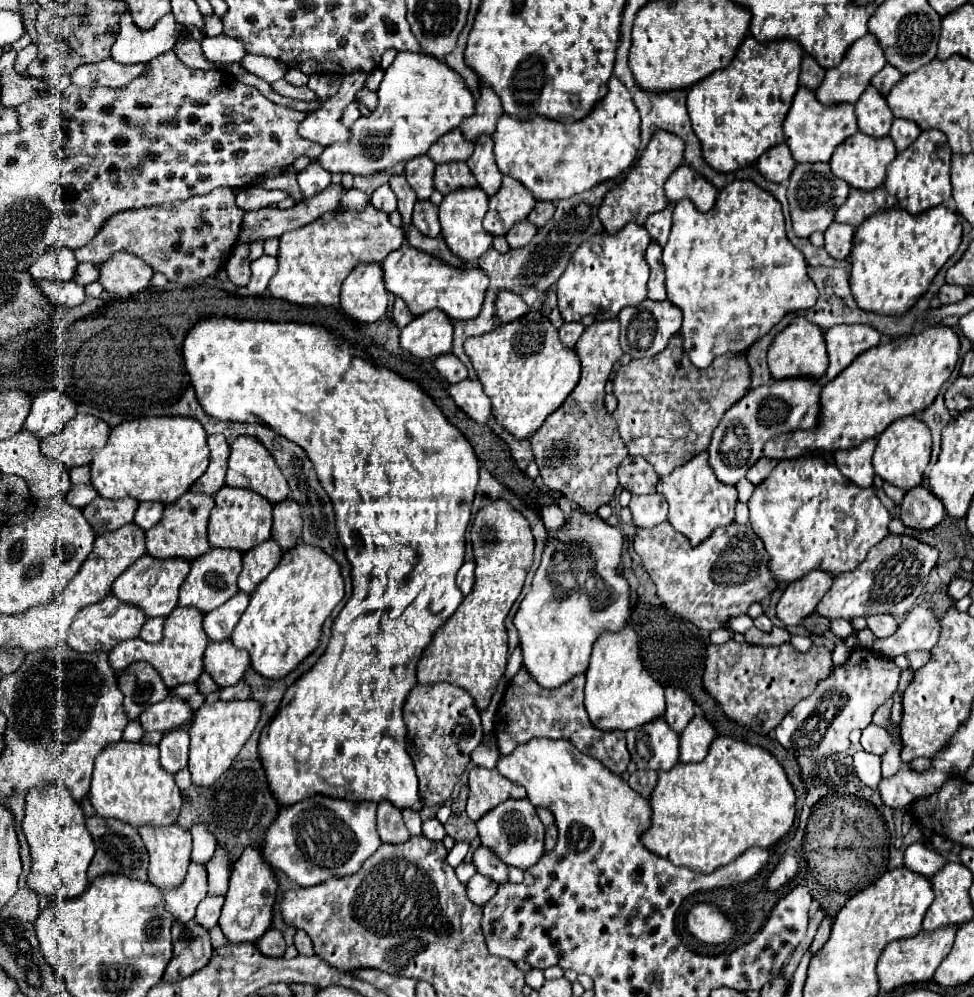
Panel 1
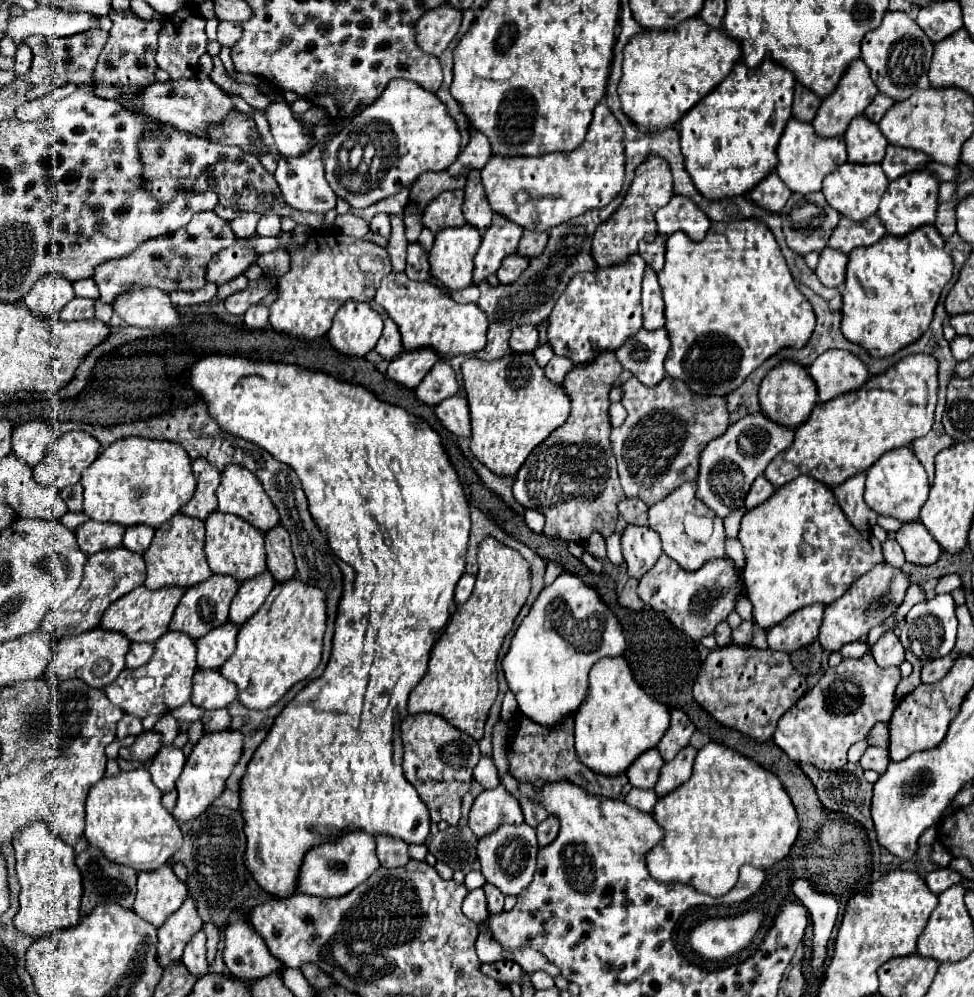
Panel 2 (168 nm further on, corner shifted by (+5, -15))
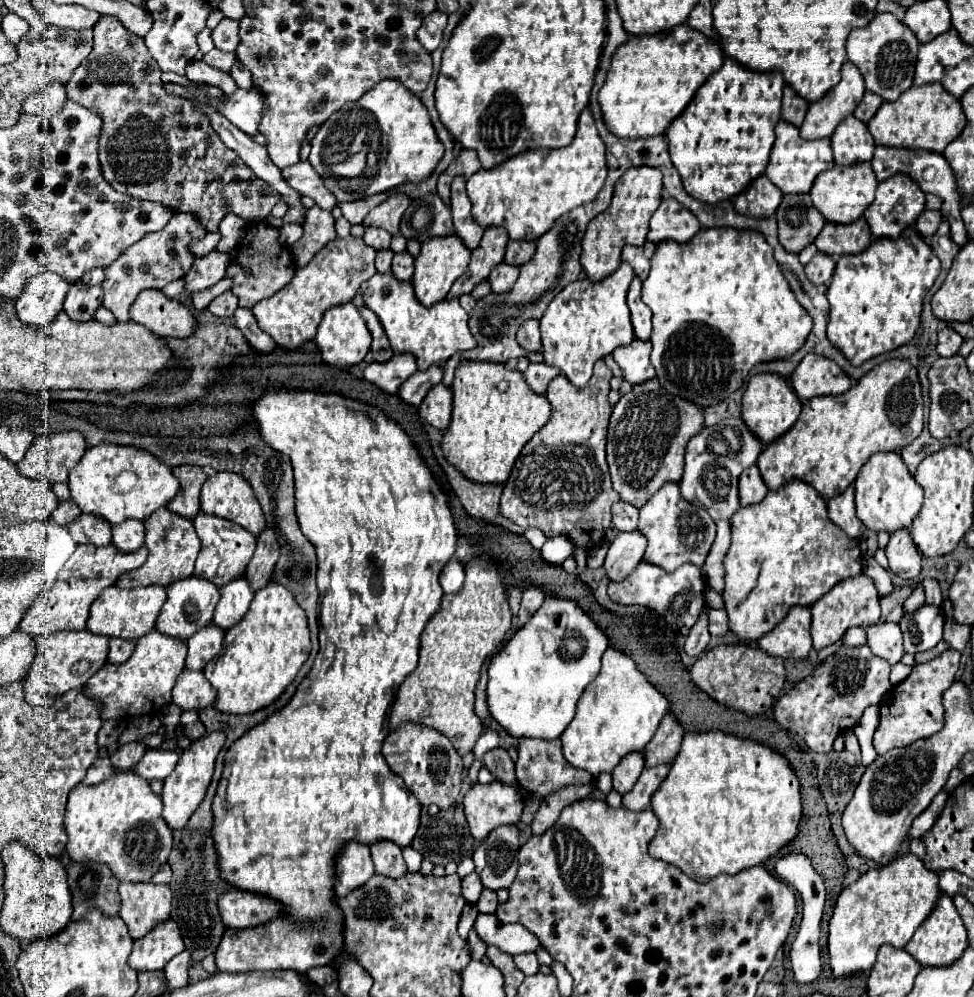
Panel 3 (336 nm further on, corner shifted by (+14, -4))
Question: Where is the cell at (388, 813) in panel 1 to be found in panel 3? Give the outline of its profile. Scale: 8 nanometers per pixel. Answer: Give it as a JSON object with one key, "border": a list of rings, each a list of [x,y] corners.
{"border":[[[376,841],[370,849],[372,849],[372,861],[376,867],[376,873],[382,873],[394,879],[406,873],[402,849],[394,847],[392,841]]]}

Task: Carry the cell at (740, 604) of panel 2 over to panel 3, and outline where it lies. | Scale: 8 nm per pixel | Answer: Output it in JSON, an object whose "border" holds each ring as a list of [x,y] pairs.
{"border":[[[716,521],[718,533],[716,533],[716,541],[710,549],[710,555],[706,559],[706,563],[702,565],[702,571],[706,575],[708,585],[716,591],[716,593],[724,593],[724,553],[730,547],[730,523],[728,521]]]}

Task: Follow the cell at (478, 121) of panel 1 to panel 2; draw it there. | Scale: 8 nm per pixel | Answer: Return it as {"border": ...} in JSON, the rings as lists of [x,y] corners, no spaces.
{"border":[[[473,132],[467,148],[457,156],[457,160],[447,168],[451,176],[467,176],[471,170],[481,170],[491,158],[491,144],[481,132]]]}

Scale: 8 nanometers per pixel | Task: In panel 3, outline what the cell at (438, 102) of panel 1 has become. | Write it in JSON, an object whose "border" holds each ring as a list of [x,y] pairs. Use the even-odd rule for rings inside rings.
{"border":[[[380,81],[370,93],[364,93],[358,101],[346,103],[322,123],[312,139],[308,161],[320,175],[324,175],[324,185],[334,193],[338,203],[344,203],[394,189],[402,183],[420,183],[434,171],[442,155],[442,141],[438,141],[420,97],[406,93],[400,81]],[[362,151],[366,153],[366,165],[360,175],[334,177],[334,155],[344,153],[346,159],[342,161],[348,161]]]}

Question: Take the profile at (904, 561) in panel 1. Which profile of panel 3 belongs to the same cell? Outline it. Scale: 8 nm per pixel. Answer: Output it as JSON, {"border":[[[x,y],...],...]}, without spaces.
{"border":[[[860,573],[858,577],[840,581],[838,585],[834,585],[834,589],[830,589],[830,593],[826,593],[824,597],[820,597],[812,607],[812,643],[814,649],[822,649],[828,647],[836,641],[840,641],[840,637],[850,629],[850,627],[866,627],[872,623],[880,621],[880,597],[878,597],[878,589],[874,585],[874,581],[866,575]]]}

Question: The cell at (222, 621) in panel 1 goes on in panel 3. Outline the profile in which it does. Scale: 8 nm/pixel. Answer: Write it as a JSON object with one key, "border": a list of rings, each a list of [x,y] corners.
{"border":[[[214,623],[206,625],[206,629],[200,629],[200,633],[194,633],[194,637],[190,637],[186,641],[186,645],[188,645],[186,667],[198,669],[198,671],[204,669],[204,665],[210,659],[214,659],[216,653],[220,653],[222,641],[224,641],[224,629],[220,629]]]}

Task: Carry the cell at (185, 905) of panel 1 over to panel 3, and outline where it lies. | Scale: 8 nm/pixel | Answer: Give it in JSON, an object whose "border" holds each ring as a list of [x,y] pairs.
{"border":[[[172,917],[162,921],[162,925],[154,925],[146,937],[134,941],[134,951],[130,955],[130,965],[136,971],[156,971],[164,969],[164,965],[184,951],[182,931],[174,925]]]}

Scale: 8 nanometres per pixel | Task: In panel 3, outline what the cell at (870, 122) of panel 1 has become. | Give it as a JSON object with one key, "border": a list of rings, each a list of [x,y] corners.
{"border":[[[854,115],[846,117],[836,131],[830,137],[832,141],[832,149],[834,149],[834,161],[838,165],[852,165],[852,163],[860,163],[860,161],[870,161],[872,153],[874,153],[874,137],[870,137],[870,131],[866,129],[864,121],[858,121]]]}

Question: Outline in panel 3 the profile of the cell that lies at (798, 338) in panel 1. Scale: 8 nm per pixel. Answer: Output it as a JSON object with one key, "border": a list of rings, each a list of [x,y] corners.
{"border":[[[758,373],[750,377],[748,389],[742,397],[742,419],[764,443],[774,441],[776,437],[786,433],[794,425],[794,421],[800,417],[800,413],[802,413],[802,401],[794,393],[786,377],[776,373]]]}

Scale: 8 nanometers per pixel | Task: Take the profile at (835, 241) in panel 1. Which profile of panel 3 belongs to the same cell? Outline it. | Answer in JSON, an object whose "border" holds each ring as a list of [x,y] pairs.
{"border":[[[816,253],[812,257],[812,261],[806,265],[806,277],[814,283],[814,285],[820,285],[820,283],[828,283],[832,273],[834,273],[834,257],[824,257],[824,253]]]}

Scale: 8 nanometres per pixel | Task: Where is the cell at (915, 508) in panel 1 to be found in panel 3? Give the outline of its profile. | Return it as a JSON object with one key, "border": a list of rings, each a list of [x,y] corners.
{"border":[[[898,529],[892,533],[886,545],[886,557],[890,561],[890,569],[902,579],[916,579],[920,573],[922,555],[910,537],[910,529]]]}

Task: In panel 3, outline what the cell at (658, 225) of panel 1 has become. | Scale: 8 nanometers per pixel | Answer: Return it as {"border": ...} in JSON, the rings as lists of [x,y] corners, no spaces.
{"border":[[[646,241],[644,245],[640,247],[634,247],[634,245],[624,245],[622,249],[622,261],[630,263],[634,273],[644,281],[650,273],[650,259],[656,251],[656,245],[650,245],[650,241]]]}

